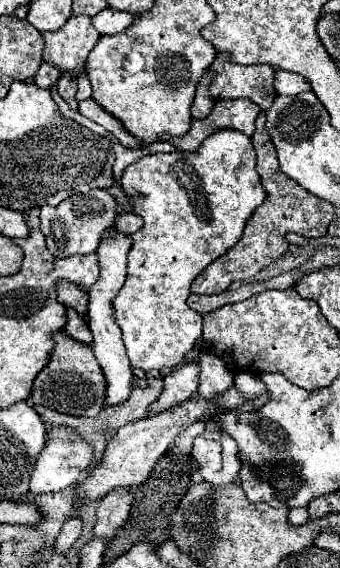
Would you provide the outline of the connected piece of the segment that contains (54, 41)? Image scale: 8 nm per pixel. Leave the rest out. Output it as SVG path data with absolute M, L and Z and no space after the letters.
M70 16L58 32L46 32L42 58L56 58L62 52L90 52L100 34L90 24L88 16Z

